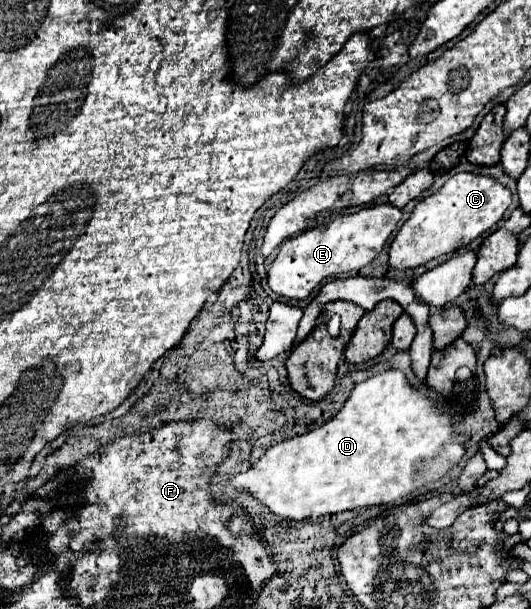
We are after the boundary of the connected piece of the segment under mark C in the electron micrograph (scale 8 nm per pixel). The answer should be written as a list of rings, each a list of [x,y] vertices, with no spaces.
[[[462,171],[452,175],[438,193],[422,199],[410,219],[400,227],[390,245],[390,265],[396,269],[414,269],[430,259],[454,253],[492,229],[510,205],[510,191],[498,179]]]

